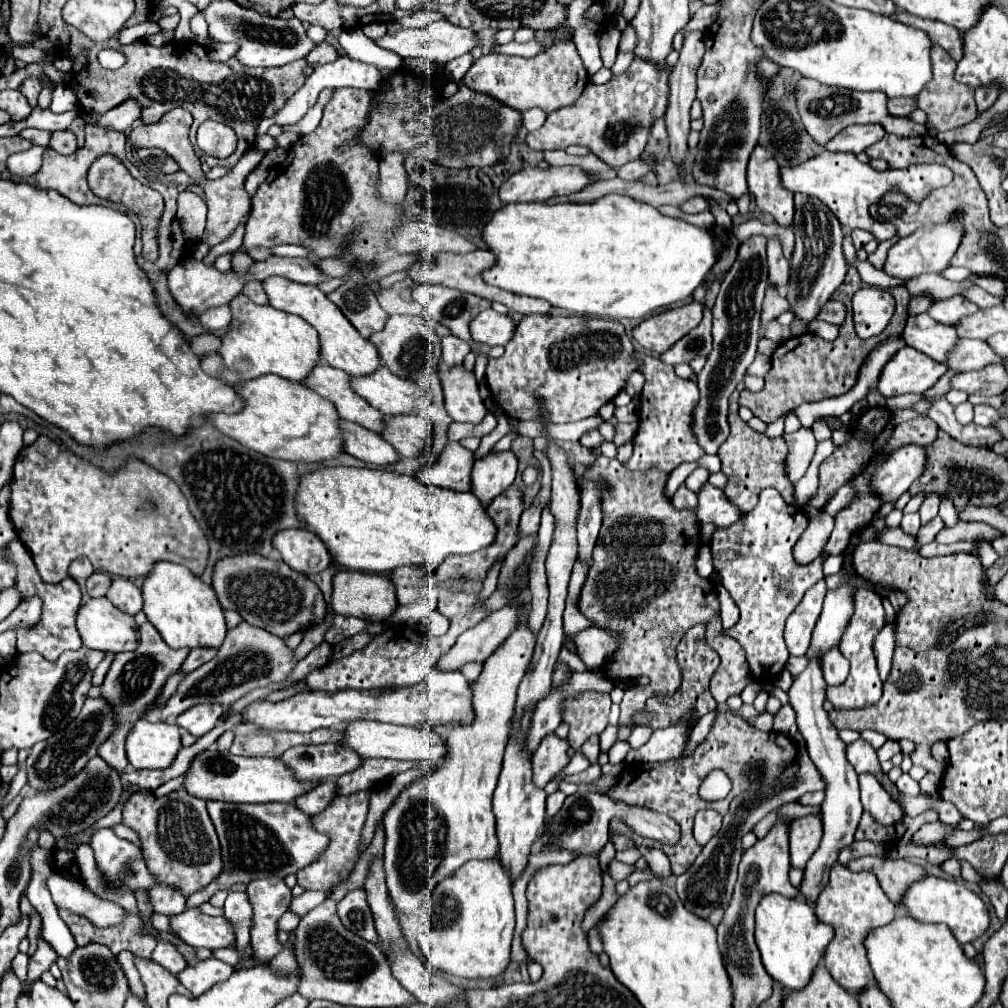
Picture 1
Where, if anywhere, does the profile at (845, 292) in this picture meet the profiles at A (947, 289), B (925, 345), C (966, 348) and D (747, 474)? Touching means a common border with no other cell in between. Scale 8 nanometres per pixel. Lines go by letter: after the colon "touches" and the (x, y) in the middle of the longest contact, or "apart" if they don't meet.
A: touches (906, 289)
B: touches (904, 327)
C: apart
D: touches (737, 399)

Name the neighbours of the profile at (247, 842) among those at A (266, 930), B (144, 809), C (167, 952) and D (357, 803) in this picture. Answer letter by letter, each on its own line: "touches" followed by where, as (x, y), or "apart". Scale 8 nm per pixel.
A: touches (266, 877)
B: touches (220, 851)
C: apart
D: touches (325, 848)

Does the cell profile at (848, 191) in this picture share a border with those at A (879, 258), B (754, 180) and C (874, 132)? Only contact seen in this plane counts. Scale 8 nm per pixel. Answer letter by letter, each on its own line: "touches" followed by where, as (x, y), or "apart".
A: touches (888, 239)
B: touches (784, 185)
C: touches (841, 151)

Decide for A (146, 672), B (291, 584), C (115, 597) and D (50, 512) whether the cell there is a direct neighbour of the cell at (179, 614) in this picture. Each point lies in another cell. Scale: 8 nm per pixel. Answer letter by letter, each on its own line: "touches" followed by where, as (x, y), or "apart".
A: touches (164, 640)
B: touches (217, 598)
C: touches (142, 598)
D: touches (175, 563)

